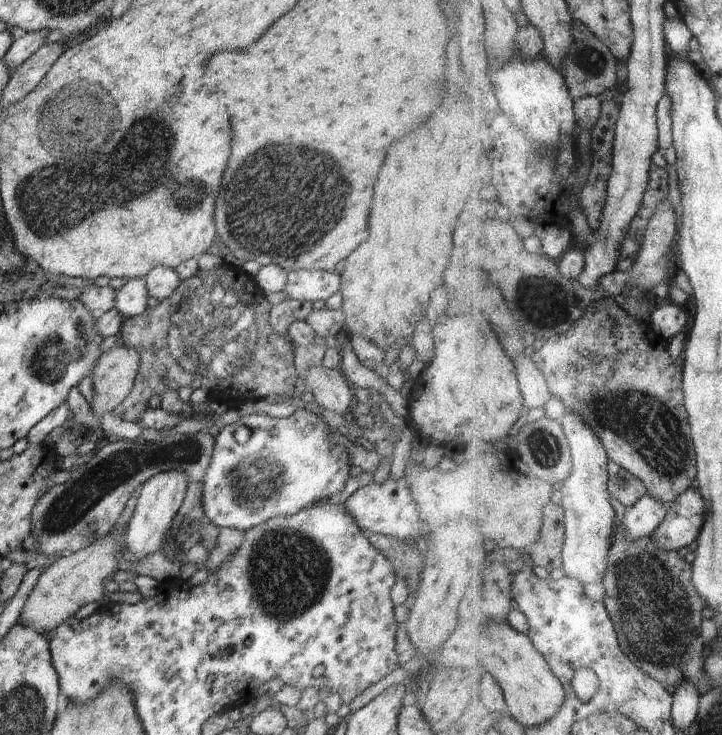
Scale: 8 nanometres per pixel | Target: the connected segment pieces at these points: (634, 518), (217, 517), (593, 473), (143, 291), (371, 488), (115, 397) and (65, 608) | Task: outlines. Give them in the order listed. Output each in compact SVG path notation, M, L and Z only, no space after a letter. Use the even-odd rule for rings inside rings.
M650 494L644 496L635 507L627 510L622 523L626 526L628 538L630 540L643 539L653 536L660 526L664 524L664 520L670 514L671 504L662 502L660 498Z
M304 408L283 419L266 413L252 414L225 426L222 430L214 430L215 447L210 466L202 480L202 508L208 520L214 526L246 532L250 528L256 528L258 524L268 522L272 516L294 516L302 508L310 508L312 504L322 502L335 493L344 492L344 484L350 476L350 456L344 446L330 438L328 432L331 430L324 420ZM242 425L252 431L246 443L238 443L234 439L236 428Z
M568 412L564 421L573 452L575 470L572 476L559 486L563 493L566 511L567 537L563 550L563 568L570 578L584 584L603 583L611 567L612 536L615 536L616 508L610 498L611 458L604 441L590 428L580 414Z
M128 279L122 288L116 291L115 307L125 317L136 318L146 312L149 292L144 279Z
M404 475L398 480L389 476L384 484L369 484L359 488L346 499L344 508L348 510L348 514L352 516L356 526L362 531L384 534L406 542L410 542L410 540L417 542L418 538L427 540L427 536L430 534L429 527L416 510L416 502L412 498L410 486Z
M116 344L102 353L91 374L94 389L91 410L94 416L101 420L130 394L139 366L140 354L134 346Z
M107 536L105 539L107 544L100 544L102 540L96 540L78 552L65 554L65 557L61 554L59 560L47 567L25 601L18 622L28 624L36 632L48 634L64 620L75 616L82 606L106 600L108 593L103 588L104 580L115 578L118 559L122 559L122 547L113 536Z

